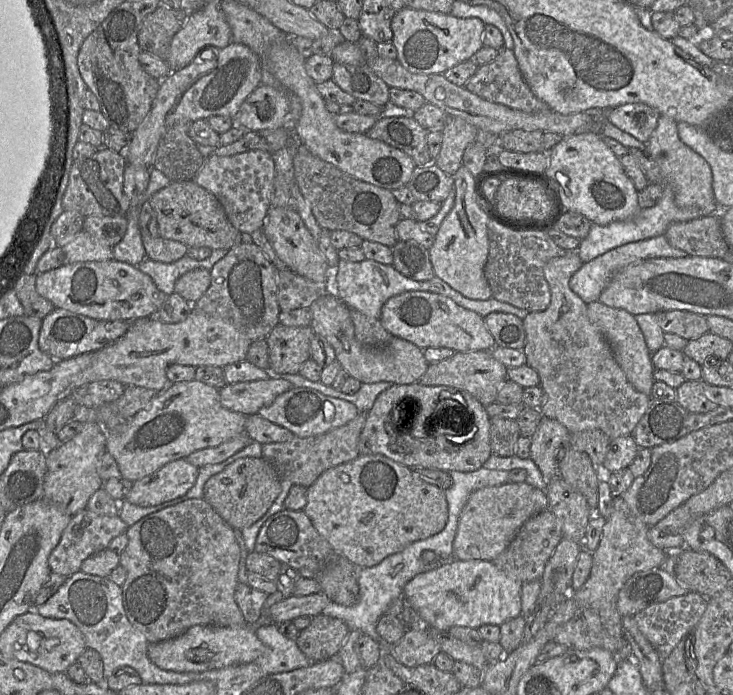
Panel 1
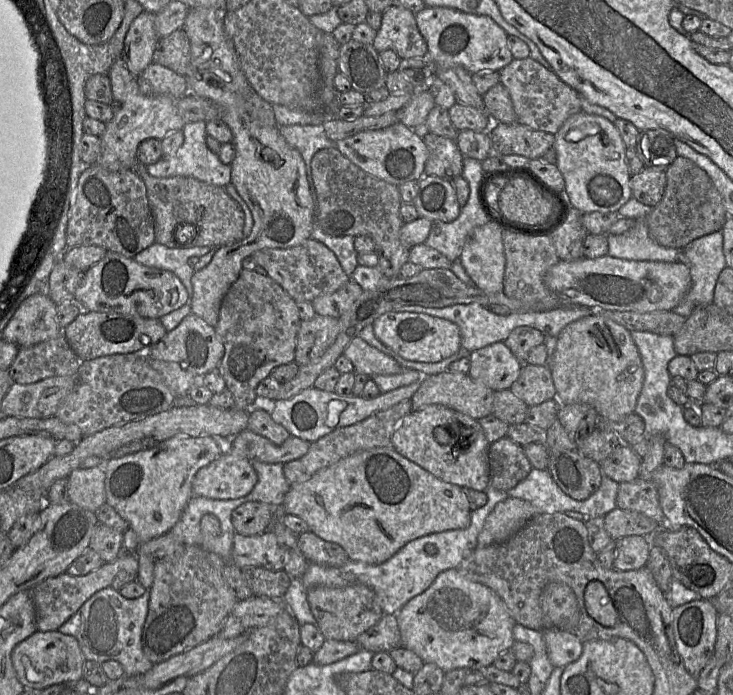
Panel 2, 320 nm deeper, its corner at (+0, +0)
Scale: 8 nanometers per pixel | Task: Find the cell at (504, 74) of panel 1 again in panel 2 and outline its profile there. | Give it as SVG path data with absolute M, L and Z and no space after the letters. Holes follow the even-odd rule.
M531 57L514 58L499 75L500 83L510 94L519 124L554 135L571 115L582 110L579 94L553 70L545 68Z

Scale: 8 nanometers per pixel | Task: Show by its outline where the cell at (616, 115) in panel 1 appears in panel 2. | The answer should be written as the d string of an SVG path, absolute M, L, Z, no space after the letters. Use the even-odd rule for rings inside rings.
M662 129L640 131L635 149L645 166L664 170L679 156L674 137Z

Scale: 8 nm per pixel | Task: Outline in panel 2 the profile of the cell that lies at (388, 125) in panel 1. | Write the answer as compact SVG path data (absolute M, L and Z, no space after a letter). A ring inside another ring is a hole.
M427 131L422 139L429 151L425 175L452 181L455 177L463 174L464 156L455 140L436 135L430 131Z

